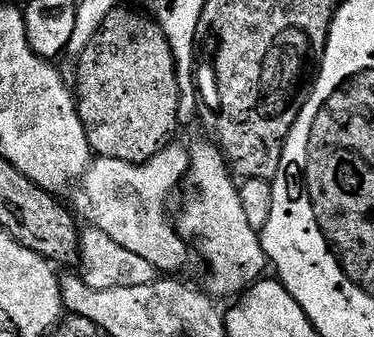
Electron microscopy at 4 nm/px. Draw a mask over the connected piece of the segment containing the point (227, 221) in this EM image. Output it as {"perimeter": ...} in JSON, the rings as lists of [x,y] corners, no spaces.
{"perimeter":[[[213,142],[210,143],[198,143],[195,147],[189,148],[188,179],[194,182],[195,191],[194,196],[183,205],[182,212],[179,215],[177,212],[176,226],[178,234],[183,239],[192,241],[192,243],[194,239],[193,246],[196,251],[196,246],[198,246],[203,261],[210,266],[210,280],[207,281],[205,290],[214,297],[219,297],[218,295],[238,297],[263,278],[265,271],[262,270],[268,267],[268,260],[262,248],[259,228],[248,225],[248,217],[244,214],[244,205],[240,205],[239,184],[226,162],[226,157]]]}

